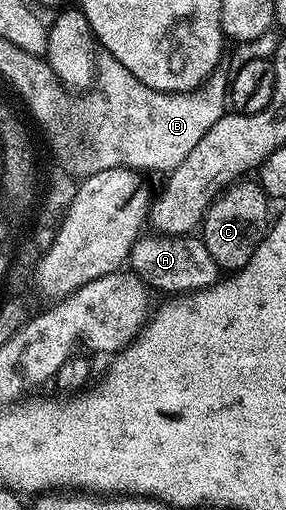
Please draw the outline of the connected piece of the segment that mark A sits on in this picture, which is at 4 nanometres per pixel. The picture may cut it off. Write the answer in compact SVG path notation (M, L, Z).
M142 235L130 250L128 265L146 285L164 294L191 293L209 287L219 278L216 262L200 237L192 235Z

